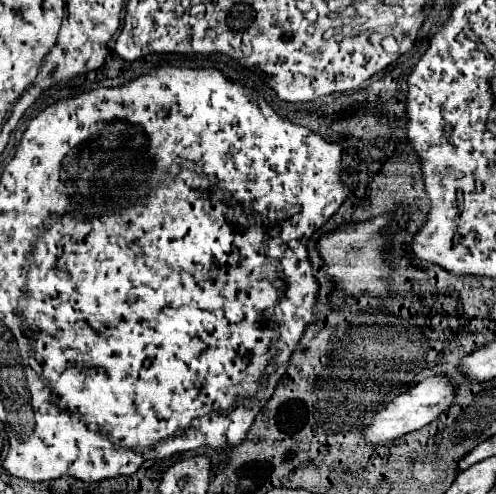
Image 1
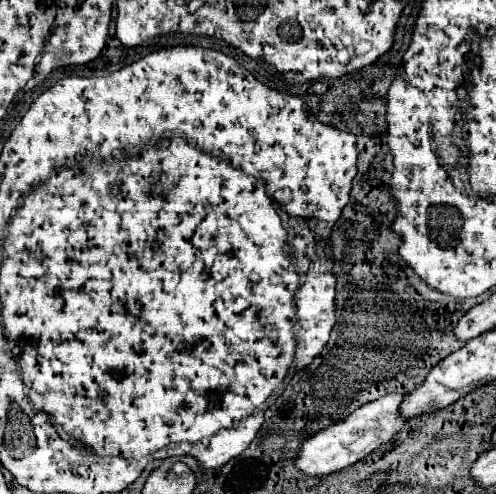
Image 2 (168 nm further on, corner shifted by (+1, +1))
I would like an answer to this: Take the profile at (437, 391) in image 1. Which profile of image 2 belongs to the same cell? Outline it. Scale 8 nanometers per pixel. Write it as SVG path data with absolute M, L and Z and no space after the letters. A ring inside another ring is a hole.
M387 394L375 402L369 402L349 414L347 418L315 432L307 440L301 442L297 456L295 456L295 468L303 472L305 476L329 476L333 472L339 472L365 456L369 456L373 450L377 450L381 444L393 440L393 436L403 428L405 420L397 414L397 408L401 404L401 394Z

